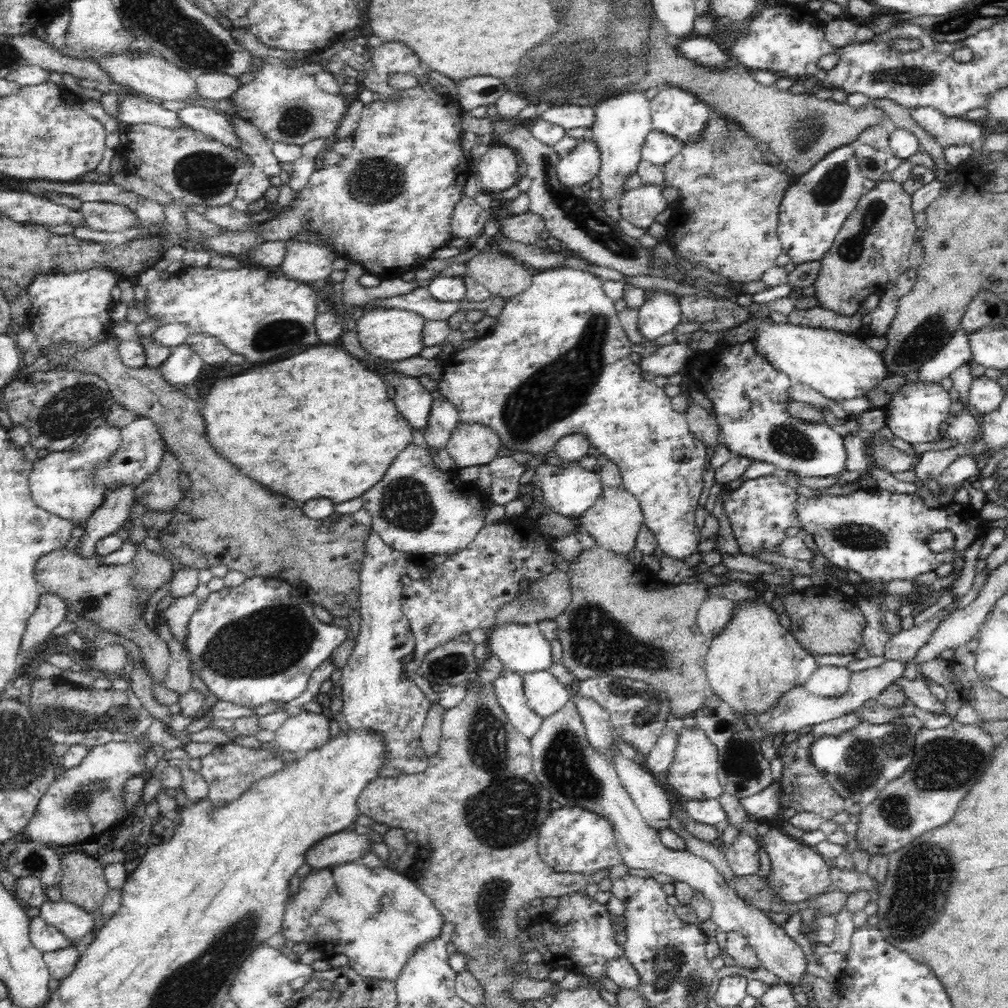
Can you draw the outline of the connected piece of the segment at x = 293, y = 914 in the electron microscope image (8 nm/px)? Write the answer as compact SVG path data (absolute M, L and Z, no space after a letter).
M356 862L324 869L312 869L300 880L298 892L290 894L286 900L286 912L279 930L286 940L294 943L308 943L316 947L322 942L328 944L330 959L338 954L346 954L349 966L366 980L394 983L406 967L410 958L427 943L442 936L445 920L434 907L428 895L408 877L386 867L368 868Z

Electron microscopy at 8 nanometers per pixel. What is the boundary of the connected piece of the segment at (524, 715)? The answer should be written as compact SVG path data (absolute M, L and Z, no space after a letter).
M504 669L493 683L496 699L504 709L508 720L526 739L532 739L542 724L542 718L527 704L521 673Z

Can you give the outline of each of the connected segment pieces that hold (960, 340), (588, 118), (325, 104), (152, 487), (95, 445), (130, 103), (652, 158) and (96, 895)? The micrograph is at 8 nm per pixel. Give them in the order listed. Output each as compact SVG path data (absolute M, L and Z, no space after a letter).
M958 326L932 360L923 364L914 373L914 379L922 383L924 381L940 383L942 378L949 376L955 368L966 365L972 359L971 352L968 333Z
M562 104L554 108L544 107L539 115L542 120L556 124L564 130L579 127L590 130L596 121L594 106L591 105Z
M264 64L258 68L256 78L248 84L239 84L229 98L234 100L236 104L236 113L239 118L252 122L264 137L272 142L282 142L286 144L296 144L302 146L311 140L318 138L328 138L337 132L341 126L347 109L349 108L344 94L330 94L324 92L316 85L314 75L305 73L300 68L292 70L291 67L282 68L282 66L272 66L272 64Z
M167 446L162 458L163 464L158 472L137 488L136 499L147 511L172 513L176 512L178 504L181 504L185 496L179 486L179 477L183 471L178 459L167 450Z
M110 425L96 427L89 429L85 442L78 448L72 451L50 451L48 455L36 460L29 479L35 504L50 514L72 519L75 524L82 525L83 529L90 516L104 504L108 495L106 489L98 489L96 484L91 483L91 472L94 472L96 464L108 460L120 443L119 428Z
M131 93L119 102L117 120L121 125L154 124L166 129L183 126L178 114L162 107L159 101L140 99Z
M653 131L642 144L641 157L650 164L663 168L682 150L682 147L683 143L674 136Z
M83 851L61 858L61 899L70 901L86 912L97 913L110 892L104 865Z

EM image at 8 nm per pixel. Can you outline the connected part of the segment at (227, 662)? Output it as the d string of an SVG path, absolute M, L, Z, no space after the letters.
M254 576L234 588L224 585L218 591L212 591L206 601L200 602L188 622L183 648L191 654L190 671L202 678L218 701L251 709L267 702L283 704L298 698L306 690L310 674L348 638L348 631L348 627L320 621L304 602L302 594L288 582Z

